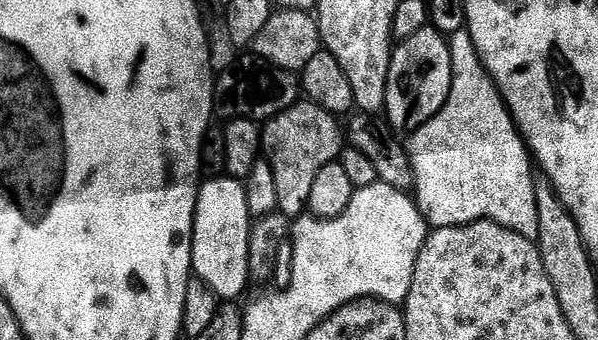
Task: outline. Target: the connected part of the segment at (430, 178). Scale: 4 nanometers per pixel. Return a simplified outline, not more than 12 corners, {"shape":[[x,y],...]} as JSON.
{"shape":[[471,40],[407,138],[433,228],[484,220],[536,239],[529,147]]}

